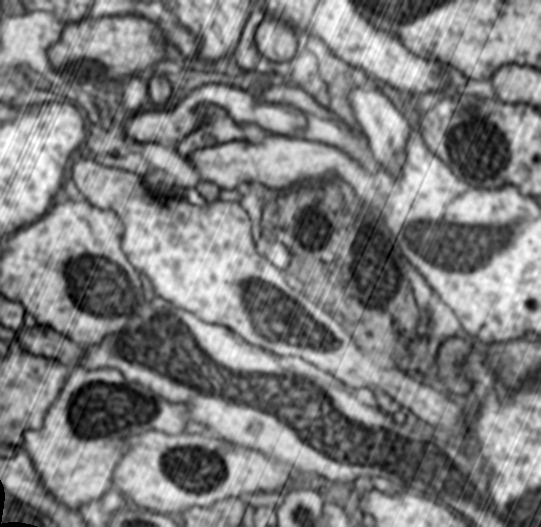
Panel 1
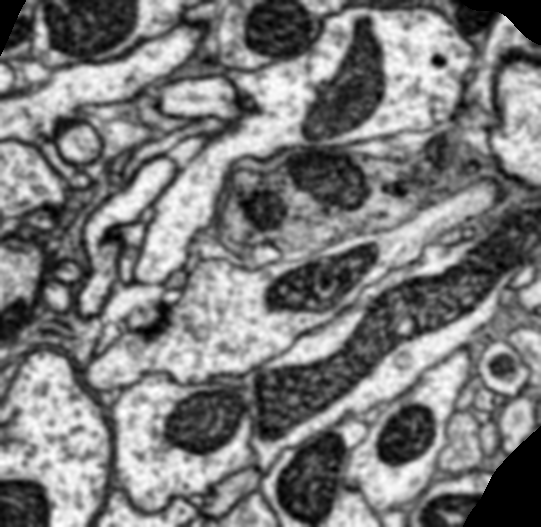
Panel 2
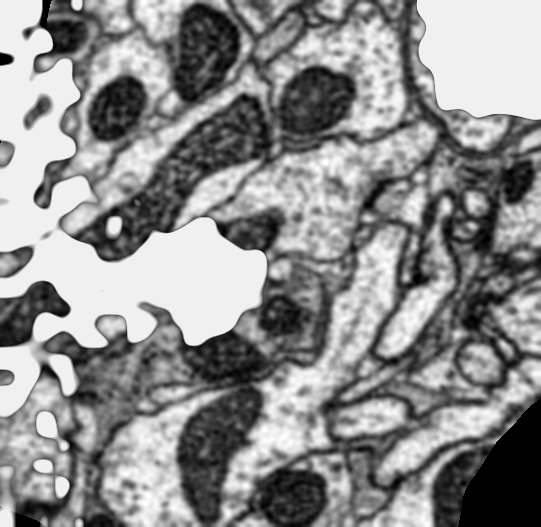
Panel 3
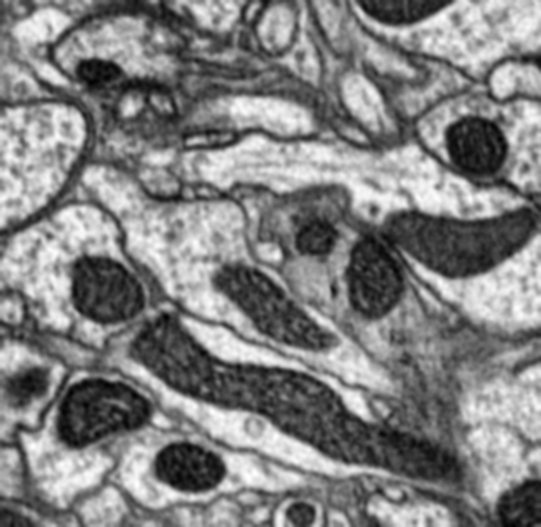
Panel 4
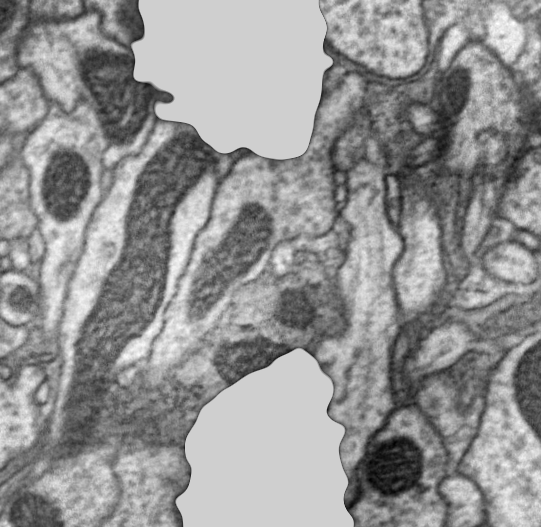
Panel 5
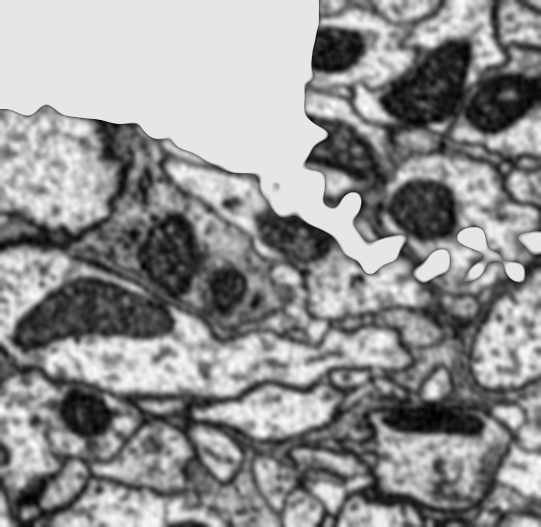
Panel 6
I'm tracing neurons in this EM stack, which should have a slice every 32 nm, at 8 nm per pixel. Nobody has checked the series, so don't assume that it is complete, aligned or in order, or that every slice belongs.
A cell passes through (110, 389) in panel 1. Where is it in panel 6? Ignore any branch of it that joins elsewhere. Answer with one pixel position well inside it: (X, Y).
(457, 42)

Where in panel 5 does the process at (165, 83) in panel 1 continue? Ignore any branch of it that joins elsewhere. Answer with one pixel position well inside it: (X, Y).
(427, 147)

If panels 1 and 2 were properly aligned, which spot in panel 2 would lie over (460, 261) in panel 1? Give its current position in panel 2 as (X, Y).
(365, 100)

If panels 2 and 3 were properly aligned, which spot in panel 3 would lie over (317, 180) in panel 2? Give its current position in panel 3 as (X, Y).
(234, 352)

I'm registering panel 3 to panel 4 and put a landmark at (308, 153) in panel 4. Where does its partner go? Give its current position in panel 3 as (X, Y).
(356, 343)

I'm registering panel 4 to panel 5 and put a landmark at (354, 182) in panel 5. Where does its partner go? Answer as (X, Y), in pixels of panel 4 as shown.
(191, 178)

